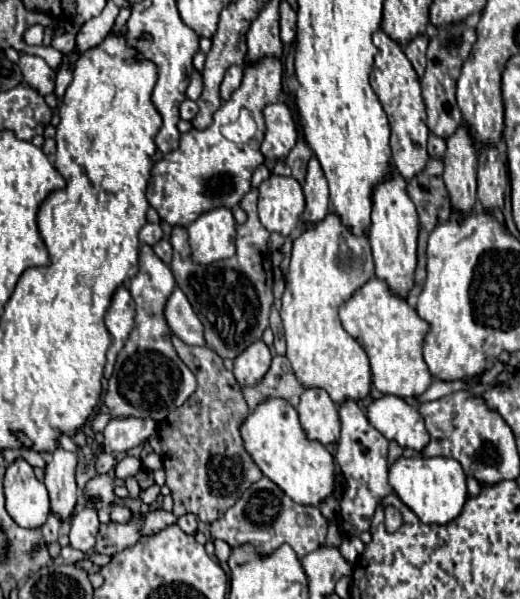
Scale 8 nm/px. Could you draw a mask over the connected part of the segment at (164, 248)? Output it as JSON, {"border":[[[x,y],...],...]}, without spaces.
{"border":[[[161,239],[161,241],[153,247],[153,251],[155,251],[155,255],[157,255],[165,265],[171,263],[171,245],[169,245],[167,239]]]}

